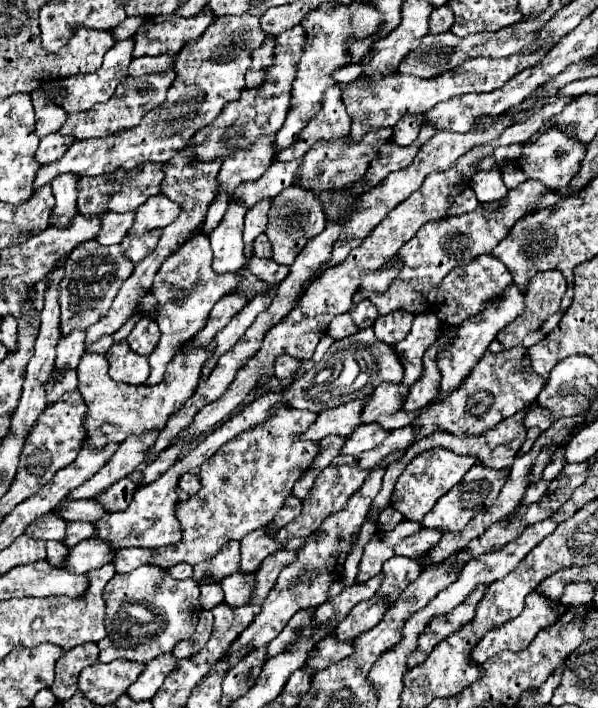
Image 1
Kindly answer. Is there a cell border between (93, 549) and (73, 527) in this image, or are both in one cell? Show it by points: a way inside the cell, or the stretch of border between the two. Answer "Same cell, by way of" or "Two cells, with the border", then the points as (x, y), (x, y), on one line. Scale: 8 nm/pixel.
Two cells, with the border (70, 547), (75, 546), (76, 544), (80, 544), (80, 542), (83, 542), (84, 540), (97, 538)

